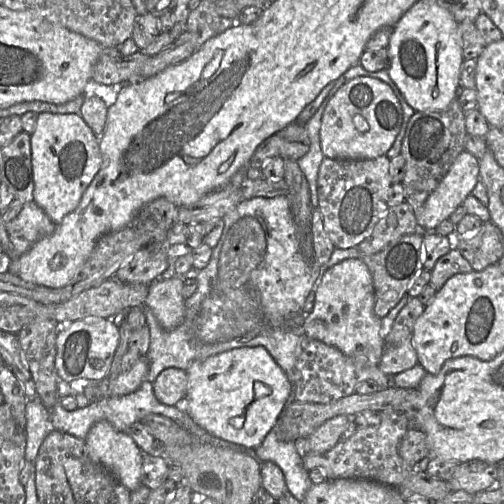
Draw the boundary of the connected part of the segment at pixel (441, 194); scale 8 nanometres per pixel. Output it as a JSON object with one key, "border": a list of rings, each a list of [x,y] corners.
{"border":[[[462,151],[438,187],[418,210],[413,210],[418,225],[427,231],[435,229],[472,194],[479,181],[479,159]]]}

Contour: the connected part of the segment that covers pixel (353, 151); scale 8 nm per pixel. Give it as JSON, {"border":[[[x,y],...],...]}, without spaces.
{"border":[[[356,77],[338,89],[324,111],[320,128],[322,152],[330,159],[370,160],[386,156],[402,122],[402,106],[387,83],[372,77]]]}

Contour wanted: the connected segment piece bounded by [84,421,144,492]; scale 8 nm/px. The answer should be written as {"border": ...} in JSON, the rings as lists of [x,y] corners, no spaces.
{"border":[[[100,421],[90,428],[84,441],[89,458],[107,469],[130,492],[135,491],[142,485],[144,454],[129,435],[115,430],[107,421]]]}

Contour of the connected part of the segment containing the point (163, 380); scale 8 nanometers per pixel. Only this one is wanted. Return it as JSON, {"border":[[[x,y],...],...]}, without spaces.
{"border":[[[176,368],[165,369],[153,382],[154,395],[160,403],[176,406],[186,396],[187,382],[186,370]]]}

